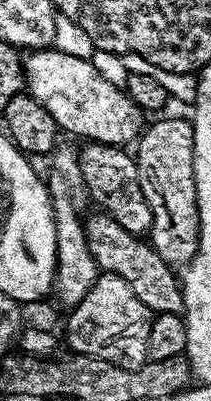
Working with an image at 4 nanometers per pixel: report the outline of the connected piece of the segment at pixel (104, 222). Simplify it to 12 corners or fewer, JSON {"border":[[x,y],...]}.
{"border":[[101,212],[85,219],[99,271],[154,314],[182,314],[175,267]]}

